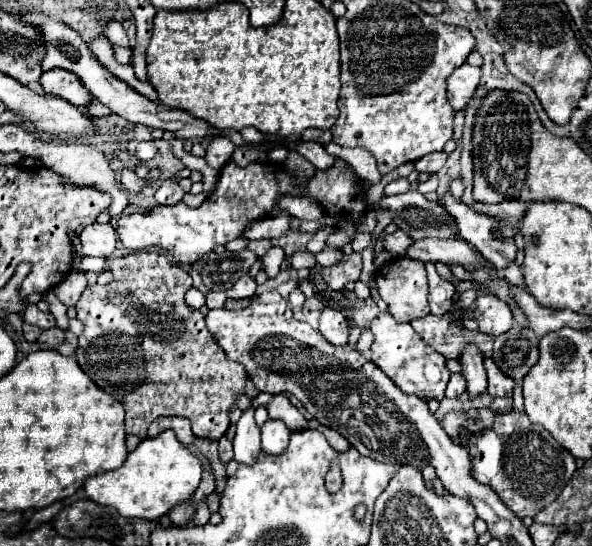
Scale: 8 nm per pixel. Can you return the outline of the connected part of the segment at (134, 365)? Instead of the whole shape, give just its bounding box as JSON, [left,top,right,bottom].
[76,250,248,440]

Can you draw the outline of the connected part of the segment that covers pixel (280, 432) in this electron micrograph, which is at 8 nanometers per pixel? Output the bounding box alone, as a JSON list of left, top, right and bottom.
[262,418,290,454]

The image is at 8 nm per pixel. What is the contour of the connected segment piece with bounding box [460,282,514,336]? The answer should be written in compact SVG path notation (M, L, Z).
M460 282L460 284L464 288L478 292L474 320L480 332L490 336L500 336L514 326L514 316L510 314L510 308L506 304L498 302L496 298L490 298L490 294L482 294L482 290L478 290L478 286L474 286L472 282Z

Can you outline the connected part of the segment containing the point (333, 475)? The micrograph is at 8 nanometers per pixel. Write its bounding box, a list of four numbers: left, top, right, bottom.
[325,462,342,493]

